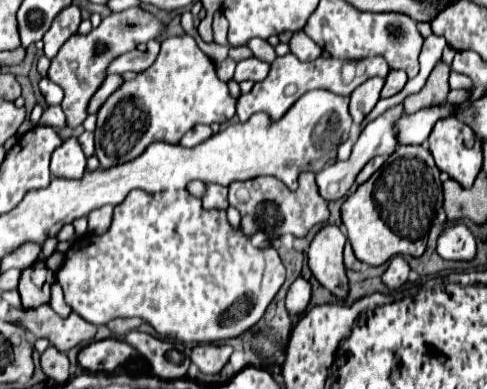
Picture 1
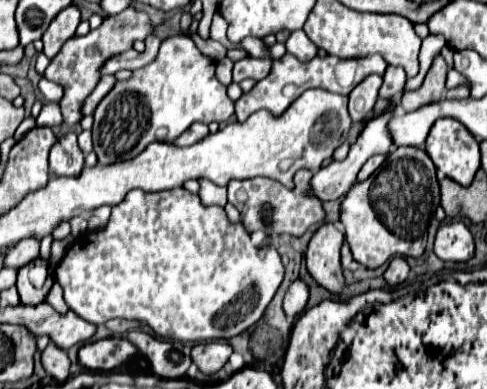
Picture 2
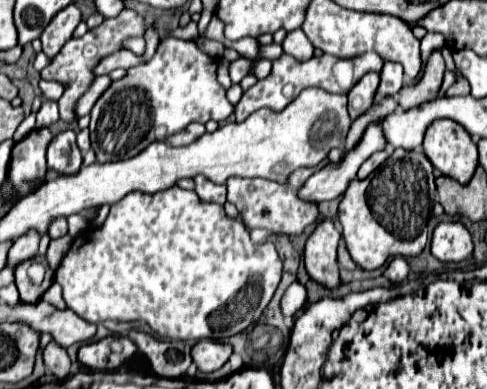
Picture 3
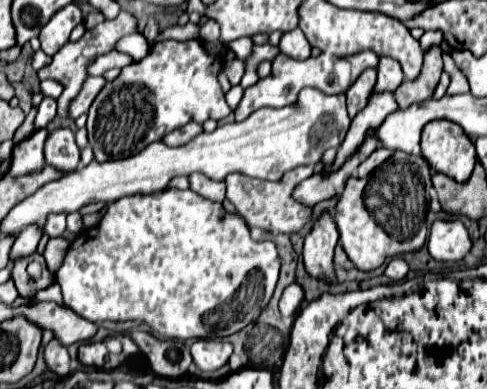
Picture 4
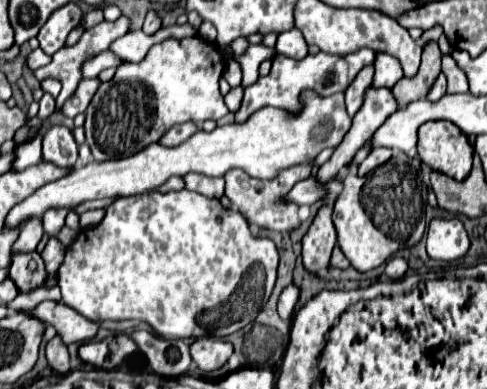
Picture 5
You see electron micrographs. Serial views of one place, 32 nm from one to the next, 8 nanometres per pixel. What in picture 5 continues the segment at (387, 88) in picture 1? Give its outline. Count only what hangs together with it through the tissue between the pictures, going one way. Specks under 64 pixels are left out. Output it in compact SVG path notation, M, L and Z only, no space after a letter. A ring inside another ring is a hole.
M376 54L376 62L374 62L374 84L376 88L388 88L392 90L396 86L396 80L402 80L402 66L394 56L388 54Z

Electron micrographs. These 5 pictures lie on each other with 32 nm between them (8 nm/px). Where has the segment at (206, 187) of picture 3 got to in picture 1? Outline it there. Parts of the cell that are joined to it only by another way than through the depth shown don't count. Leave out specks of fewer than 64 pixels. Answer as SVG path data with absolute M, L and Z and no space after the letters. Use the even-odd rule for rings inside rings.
M206 184L208 190L206 190L206 196L202 198L202 204L206 210L226 210L230 204L228 204L228 188L226 186L216 186L216 184Z

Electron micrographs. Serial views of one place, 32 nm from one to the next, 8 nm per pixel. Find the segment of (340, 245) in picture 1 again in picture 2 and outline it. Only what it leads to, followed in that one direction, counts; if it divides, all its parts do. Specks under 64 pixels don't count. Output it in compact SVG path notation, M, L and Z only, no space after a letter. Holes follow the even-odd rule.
M326 222L312 236L306 250L308 272L320 286L330 290L332 294L340 294L346 286L340 264L342 244L344 244L344 234L334 224Z

